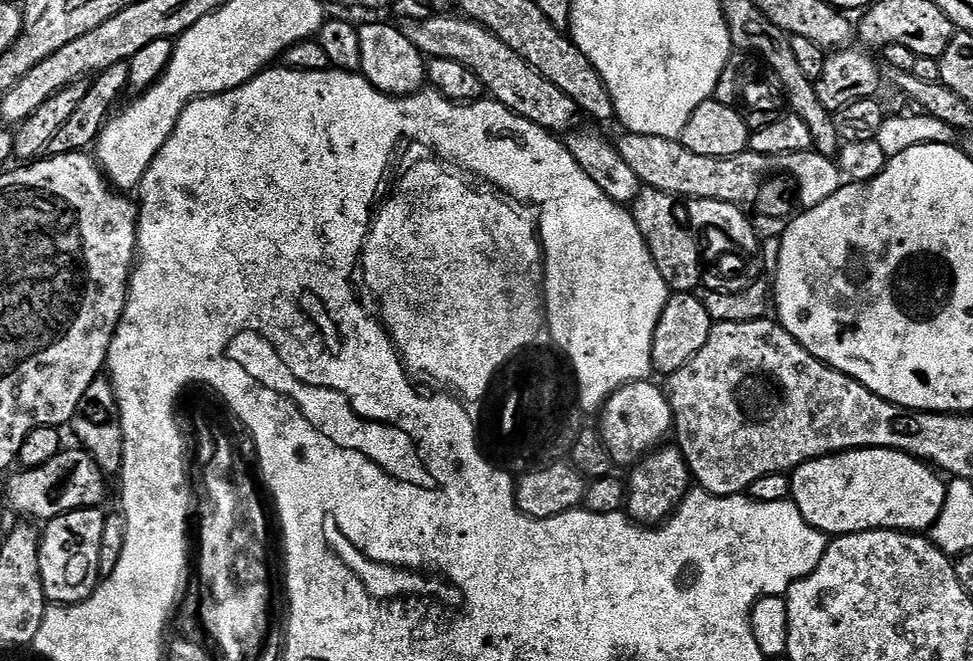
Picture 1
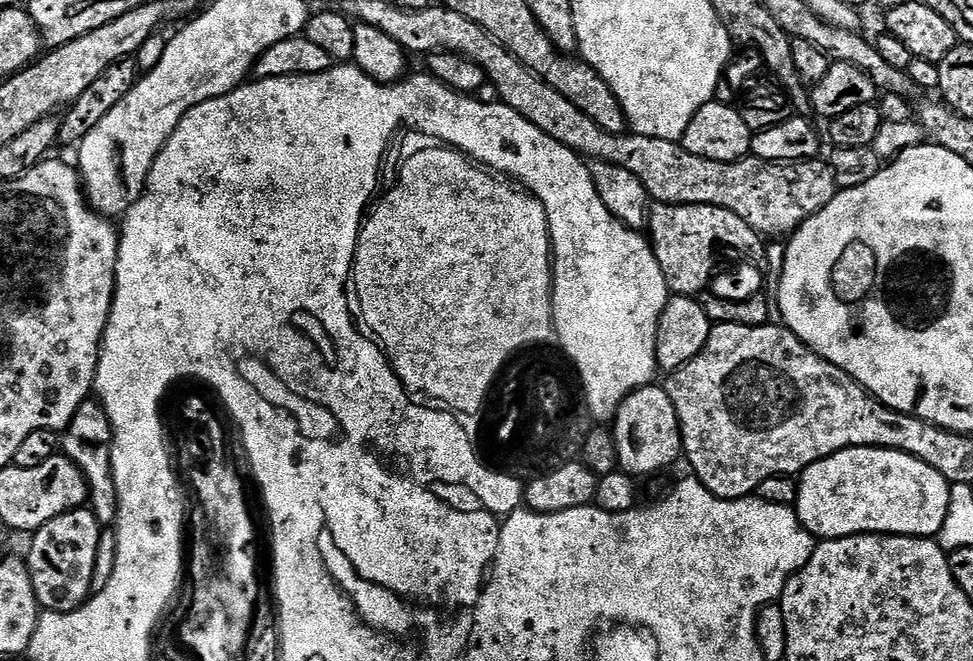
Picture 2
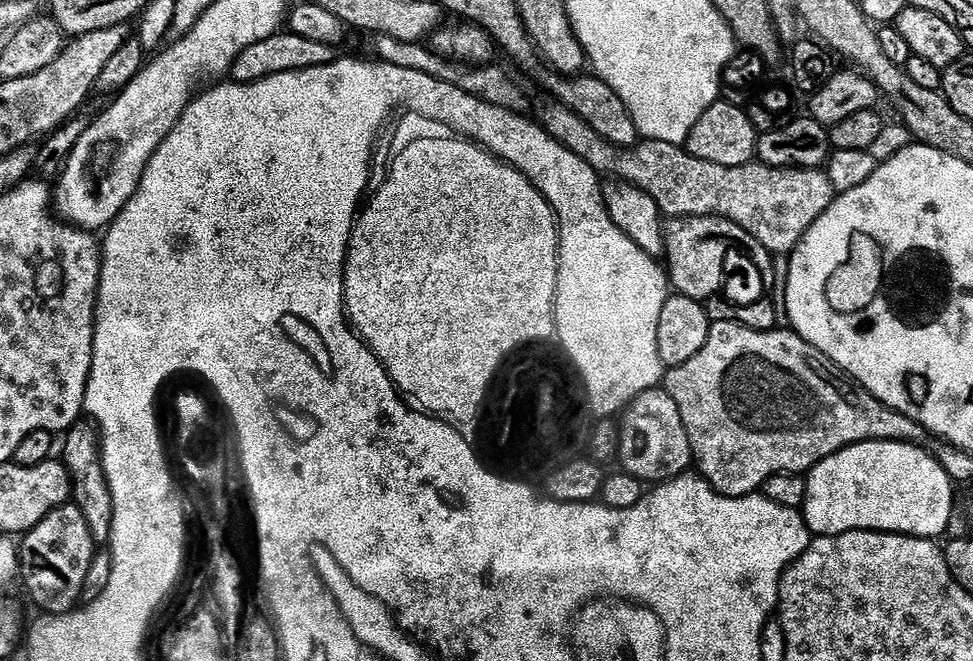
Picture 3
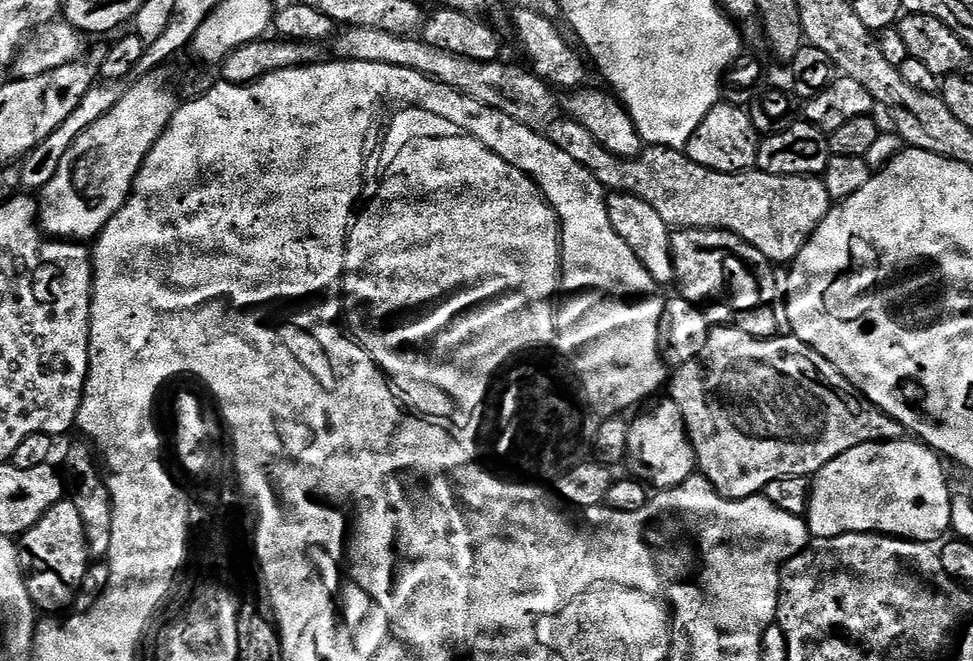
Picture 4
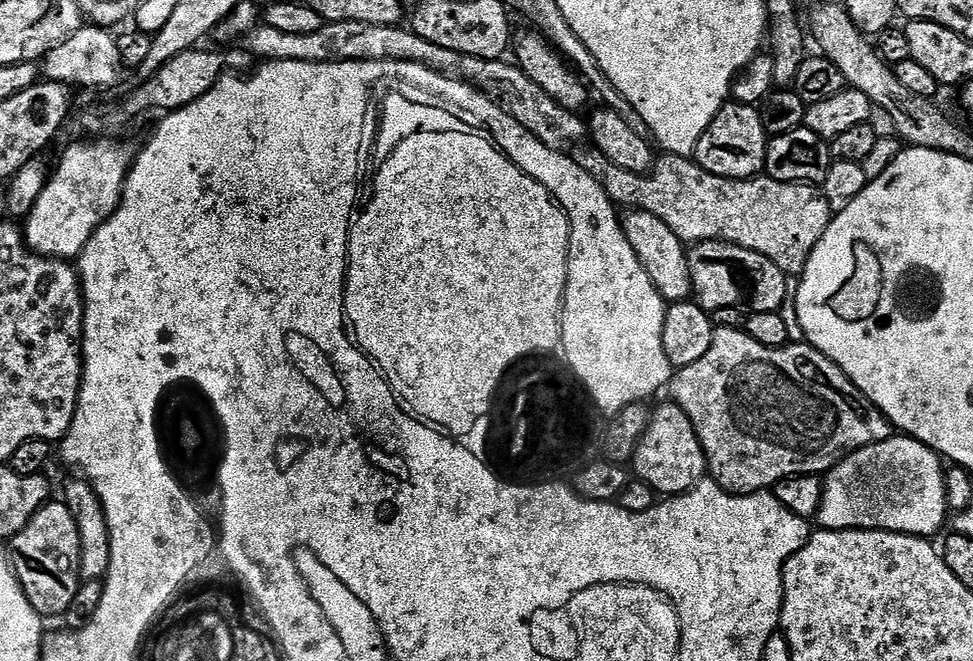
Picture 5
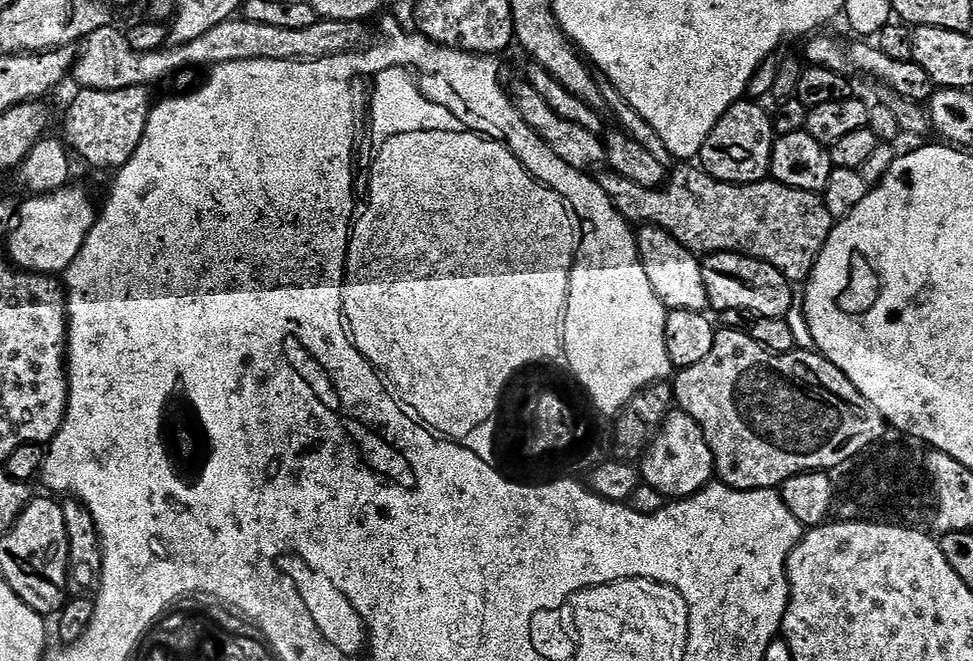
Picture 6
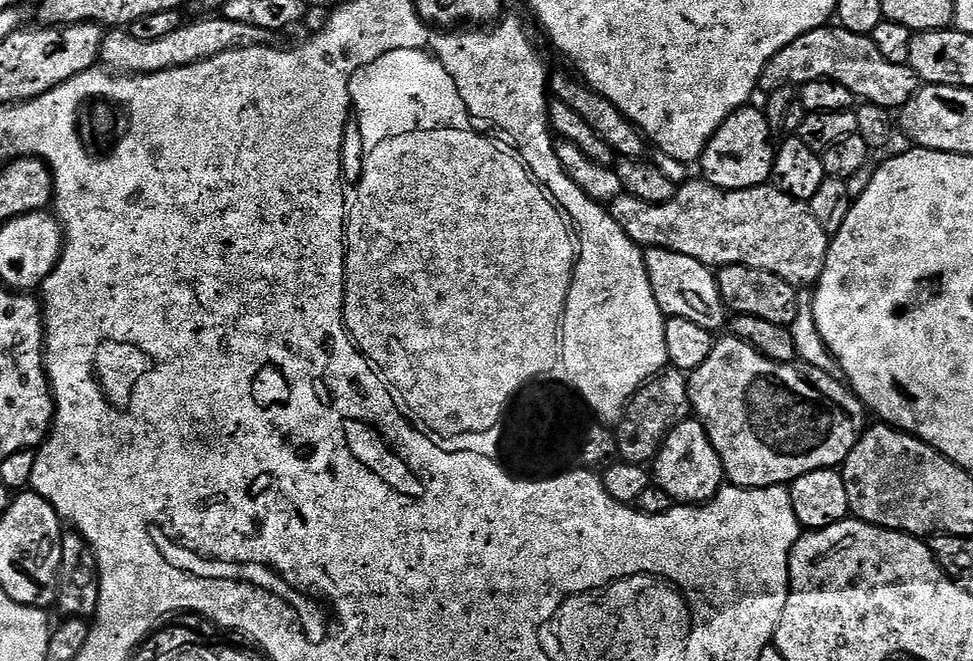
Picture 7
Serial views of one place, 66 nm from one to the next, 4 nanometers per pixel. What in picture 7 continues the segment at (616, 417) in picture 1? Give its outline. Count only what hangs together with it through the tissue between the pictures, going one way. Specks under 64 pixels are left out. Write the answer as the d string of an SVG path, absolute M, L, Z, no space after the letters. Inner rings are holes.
M695 418L674 426L672 433L664 439L664 445L655 460L651 461L650 472L654 477L655 487L666 490L672 501L680 506L706 504L726 484L722 458L718 458L718 450L714 450L703 424Z

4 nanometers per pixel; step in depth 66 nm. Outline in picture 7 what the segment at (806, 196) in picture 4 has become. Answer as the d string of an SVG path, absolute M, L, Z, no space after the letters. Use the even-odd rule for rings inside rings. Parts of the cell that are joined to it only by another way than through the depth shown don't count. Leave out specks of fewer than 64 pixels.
M692 178L677 187L670 202L651 204L623 194L612 199L610 211L641 249L665 248L686 258L698 258L713 270L741 264L778 274L797 286L812 286L826 266L829 232L805 201L790 198L771 183L727 192L703 178Z

